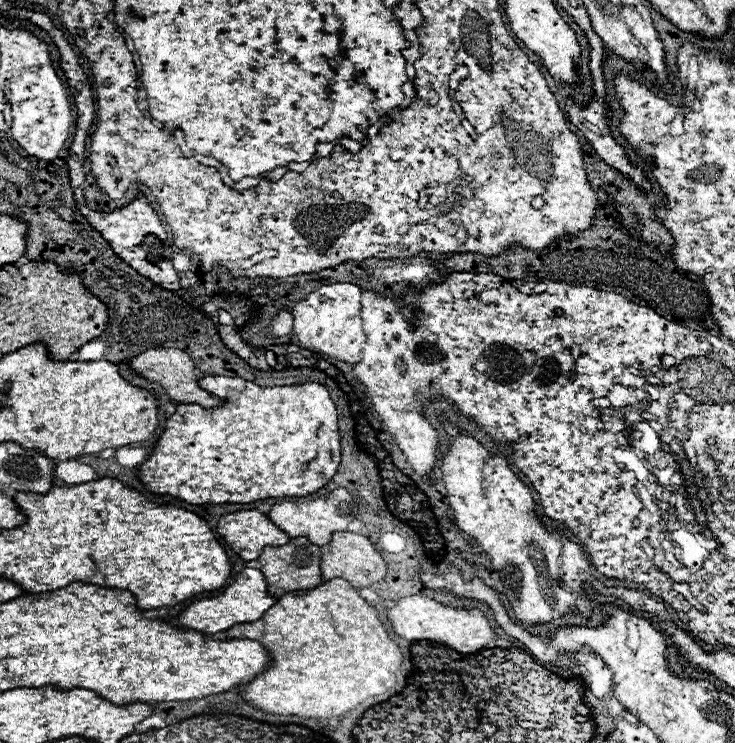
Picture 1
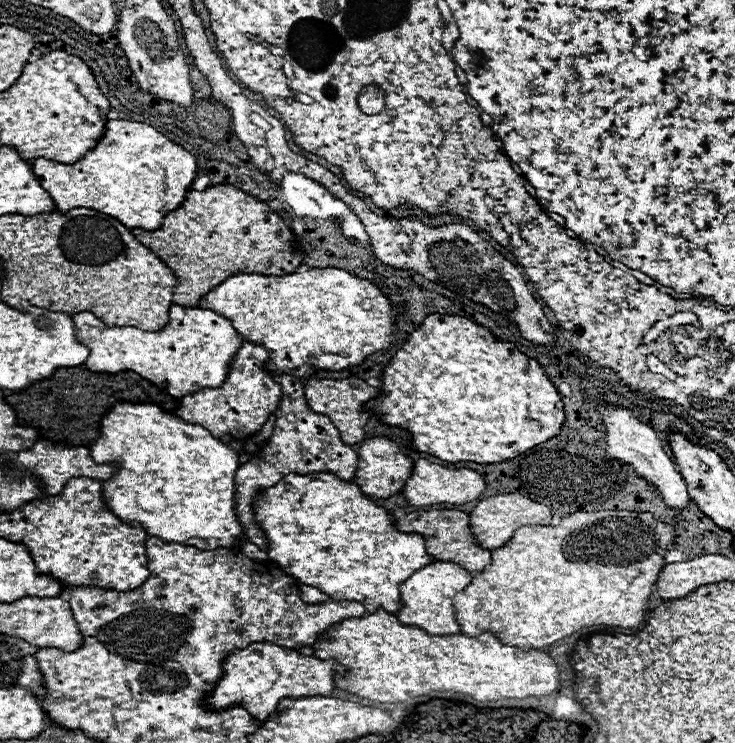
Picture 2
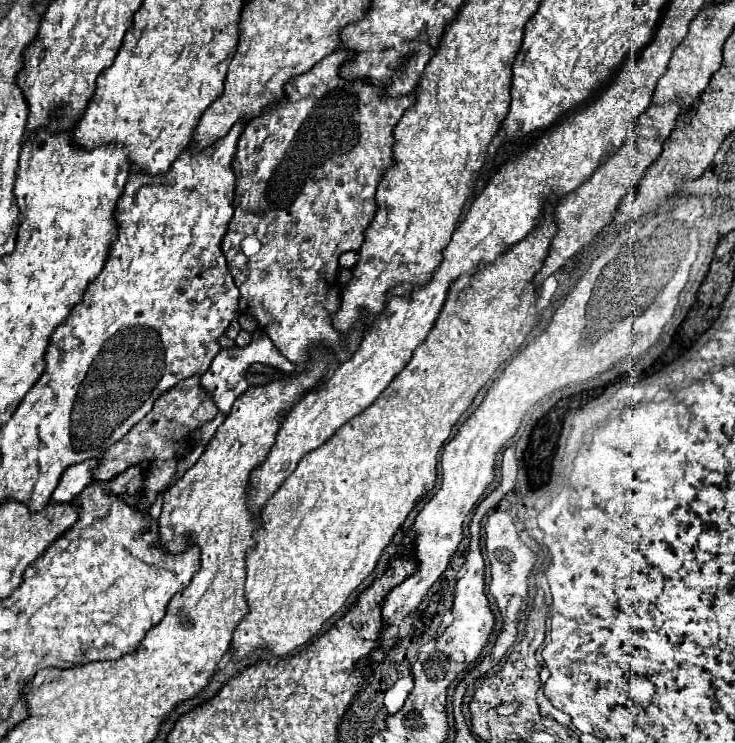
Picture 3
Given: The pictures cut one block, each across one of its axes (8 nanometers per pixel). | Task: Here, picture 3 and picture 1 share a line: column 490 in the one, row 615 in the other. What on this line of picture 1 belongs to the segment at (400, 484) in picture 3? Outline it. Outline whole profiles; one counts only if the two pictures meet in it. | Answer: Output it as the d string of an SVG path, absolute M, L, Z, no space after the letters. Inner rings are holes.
M334 578L334 580L330 580L330 582L324 582L324 584L320 584L320 586L314 588L314 590L286 592L282 598L278 598L278 602L276 602L272 608L268 608L268 610L264 612L264 616L262 616L260 620L256 620L256 622L244 622L244 624L234 624L232 628L228 628L228 630L224 632L224 636L226 636L228 640L234 640L234 638L258 640L258 642L268 650L268 654L270 654L270 658L272 658L270 666L268 666L262 674L258 674L254 680L250 680L250 682L246 682L246 684L240 684L240 688L236 688L236 692L240 694L240 698L242 698L244 702L248 702L248 704L252 704L254 708L258 708L258 710L262 710L262 712L268 712L268 714L298 716L298 718L332 718L332 716L342 716L342 714L348 714L350 710L354 710L354 708L356 708L358 704L362 704L366 698L380 696L380 694L384 694L386 690L390 690L390 688L394 688L396 684L400 684L400 680L404 680L404 678L402 678L402 654L400 654L398 646L390 640L390 636L388 636L388 632L384 630L384 626L380 624L378 612L376 612L370 604L366 604L366 602L358 596L358 590L352 588L352 586L350 586L346 580L342 580L342 578Z

